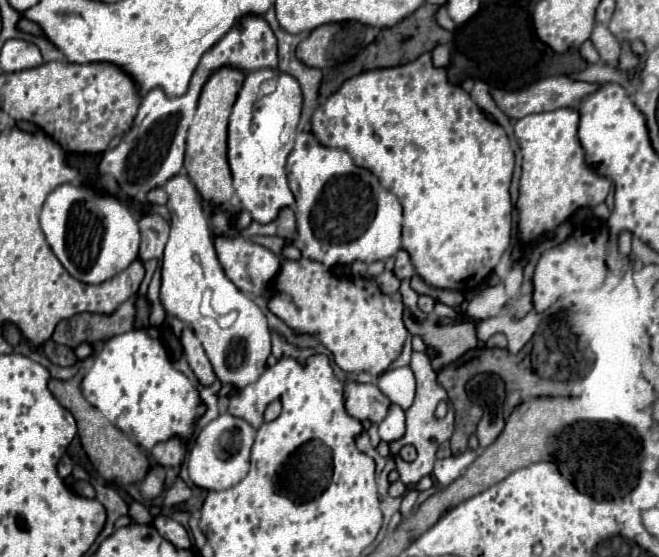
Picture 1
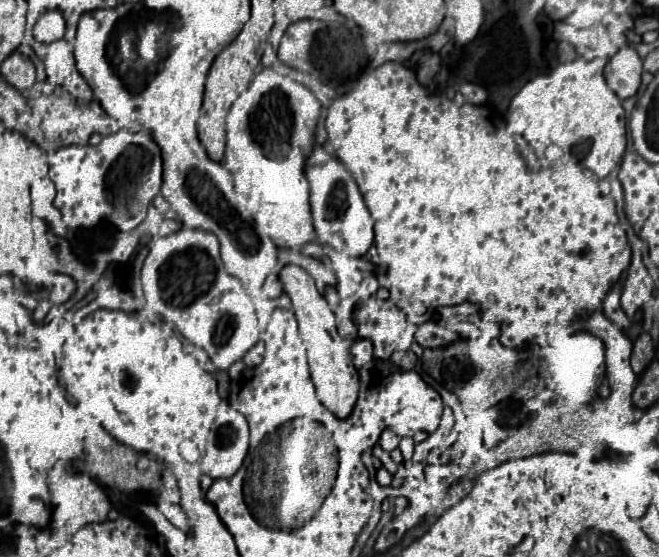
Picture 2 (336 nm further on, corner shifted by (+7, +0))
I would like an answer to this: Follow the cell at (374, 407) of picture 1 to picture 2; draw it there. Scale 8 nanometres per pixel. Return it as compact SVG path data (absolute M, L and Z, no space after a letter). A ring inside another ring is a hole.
M286 264L278 272L278 280L282 284L282 292L292 300L292 312L298 320L300 332L306 342L308 350L308 364L312 382L316 386L316 394L320 402L340 420L346 420L358 402L358 388L360 388L360 374L354 368L348 352L348 342L344 342L336 332L336 316L332 314L326 298L314 286L312 276L296 264Z

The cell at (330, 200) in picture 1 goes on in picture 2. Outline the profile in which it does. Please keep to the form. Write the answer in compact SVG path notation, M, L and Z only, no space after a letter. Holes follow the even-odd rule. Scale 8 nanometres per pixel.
M316 144L306 160L304 176L310 182L310 204L318 242L334 248L346 248L346 244L352 242L352 256L364 256L374 242L374 220L352 174L332 154Z

